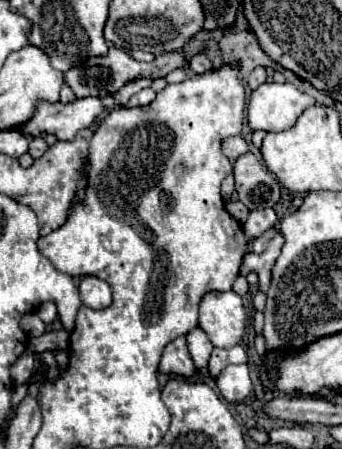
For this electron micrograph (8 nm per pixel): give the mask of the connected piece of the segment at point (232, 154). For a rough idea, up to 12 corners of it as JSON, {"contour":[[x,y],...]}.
{"contour":[[242,137],[222,141],[222,153],[230,161],[248,153]]}

